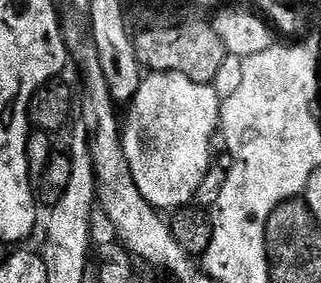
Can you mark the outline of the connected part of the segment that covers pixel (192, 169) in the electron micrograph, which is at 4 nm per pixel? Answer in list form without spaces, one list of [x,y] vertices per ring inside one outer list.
[[[174,71],[149,73],[142,78],[139,93],[128,104],[129,116],[123,119],[121,144],[127,153],[127,174],[135,177],[139,193],[153,207],[169,213],[196,200],[199,185],[211,166],[209,154],[213,151],[213,134],[219,131],[222,102],[222,96],[210,84],[196,83]]]

